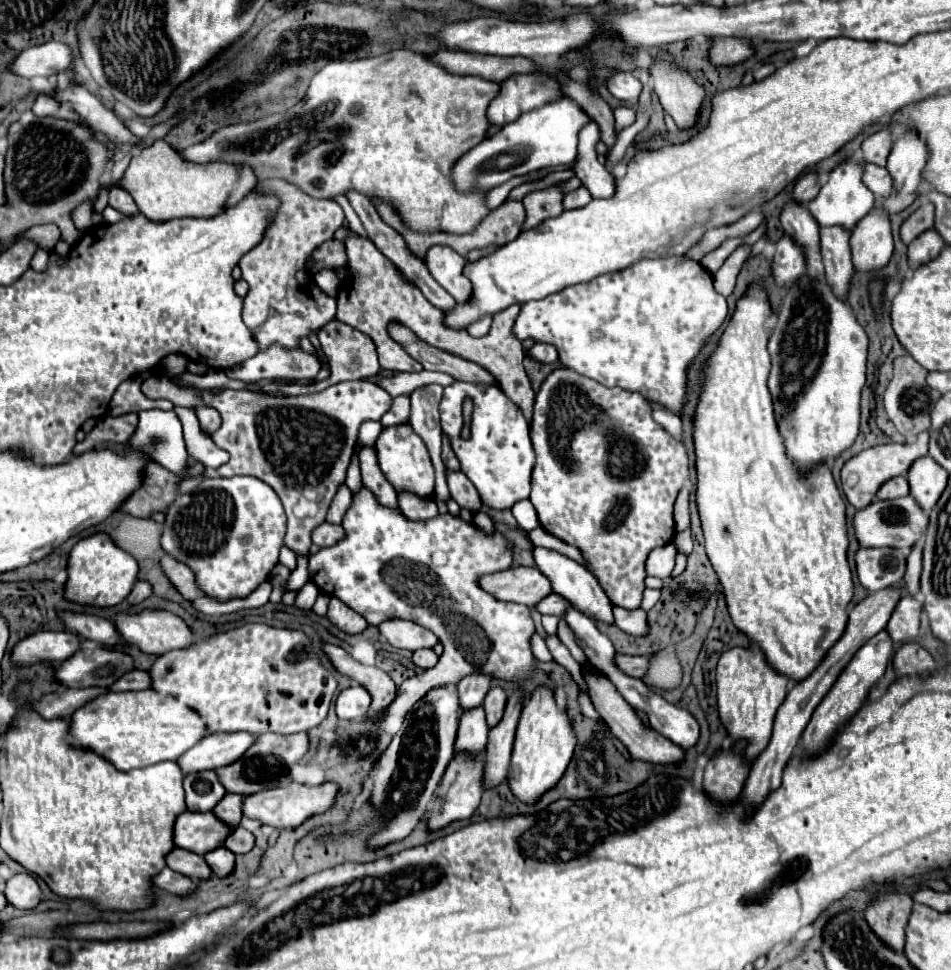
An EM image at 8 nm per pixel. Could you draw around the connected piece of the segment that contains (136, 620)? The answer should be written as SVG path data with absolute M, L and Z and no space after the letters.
M140 610L118 612L114 626L128 644L138 646L148 654L164 654L190 644L190 630L186 622L168 610Z

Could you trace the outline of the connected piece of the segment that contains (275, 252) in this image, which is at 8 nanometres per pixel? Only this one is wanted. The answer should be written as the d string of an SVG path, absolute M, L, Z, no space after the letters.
M262 180L256 184L254 192L276 196L280 206L266 228L262 242L240 258L238 266L242 278L250 284L242 316L260 348L274 342L284 344L286 348L296 348L302 336L316 332L336 316L336 298L318 288L310 274L308 260L320 244L334 238L334 232L344 224L344 212L334 200L310 198L284 180Z

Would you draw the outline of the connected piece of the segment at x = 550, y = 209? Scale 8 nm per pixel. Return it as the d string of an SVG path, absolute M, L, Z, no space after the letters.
M548 188L548 190L540 190L540 192L530 192L524 196L522 200L524 208L526 208L526 224L524 230L540 224L546 218L558 216L564 208L562 208L562 192L556 188Z

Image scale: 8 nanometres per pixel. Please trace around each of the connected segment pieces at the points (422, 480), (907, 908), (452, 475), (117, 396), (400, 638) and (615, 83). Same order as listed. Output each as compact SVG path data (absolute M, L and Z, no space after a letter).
M410 424L386 426L380 432L374 448L376 448L376 454L378 454L378 464L384 472L384 476L394 484L396 492L408 490L408 492L424 496L424 498L434 494L434 466L432 466L428 448Z
M888 894L868 906L864 918L872 932L894 952L904 952L906 926L914 900L904 894Z
M446 470L446 482L450 488L450 496L460 504L460 508L468 508L476 512L480 508L480 496L474 484L464 476L462 472L456 470Z
M139 376L129 378L117 388L109 404L111 416L120 416L131 412L138 413L149 409L174 408L174 404L168 400L152 400L141 397L141 381L143 379Z
M386 620L378 626L380 634L394 646L404 650L420 650L420 648L432 648L438 638L424 626L410 622L410 620Z
M618 72L612 78L608 78L604 84L616 98L626 102L636 102L642 92L642 82L632 72Z

